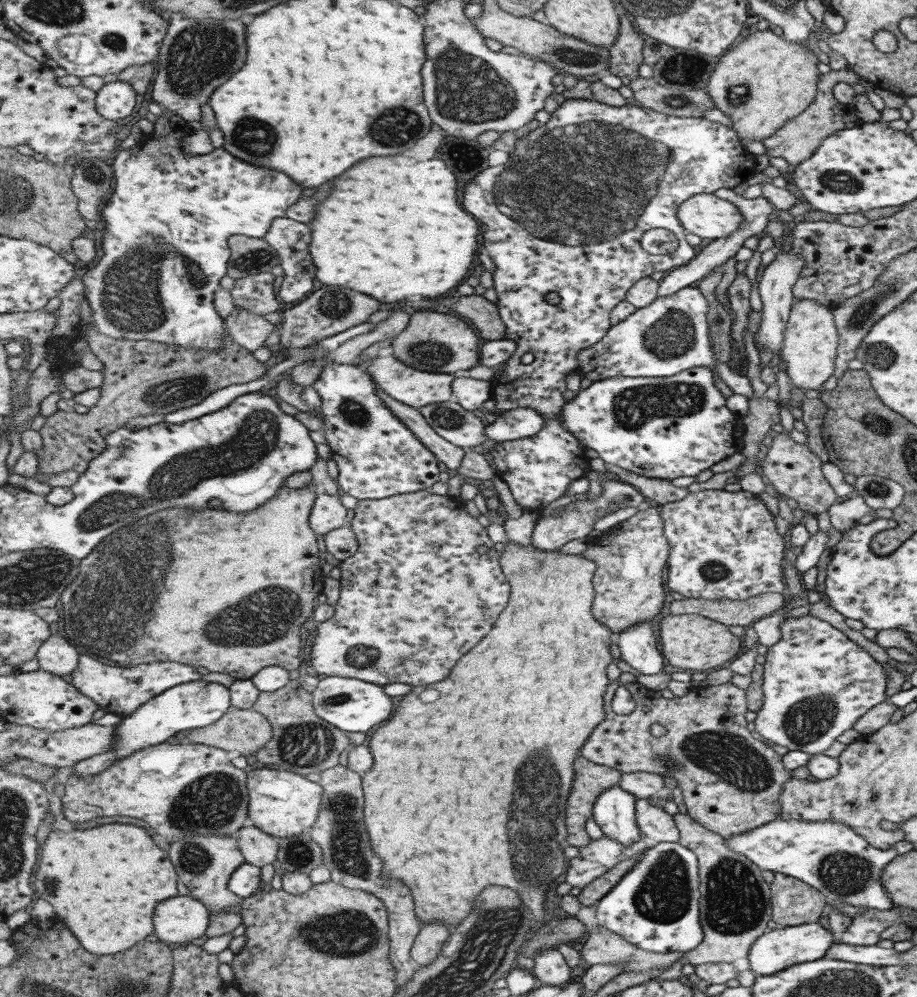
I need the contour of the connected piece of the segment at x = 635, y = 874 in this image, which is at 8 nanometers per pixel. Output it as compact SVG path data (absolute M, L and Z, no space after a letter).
M649 843L636 863L617 881L604 896L596 902L595 920L597 926L605 928L621 939L634 944L639 950L655 954L683 952L695 948L703 938L698 916L698 864L690 850L677 843Z

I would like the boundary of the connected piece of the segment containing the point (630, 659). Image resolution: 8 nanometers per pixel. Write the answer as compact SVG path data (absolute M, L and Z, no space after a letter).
M639 621L616 635L619 656L641 675L661 672L662 656L655 646L651 621Z

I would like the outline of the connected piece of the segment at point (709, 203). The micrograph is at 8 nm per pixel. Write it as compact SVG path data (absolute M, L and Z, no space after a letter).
M701 193L690 196L677 208L677 220L686 234L695 234L705 241L712 241L727 236L733 232L742 221L741 213L735 209L734 204L721 200L713 193Z

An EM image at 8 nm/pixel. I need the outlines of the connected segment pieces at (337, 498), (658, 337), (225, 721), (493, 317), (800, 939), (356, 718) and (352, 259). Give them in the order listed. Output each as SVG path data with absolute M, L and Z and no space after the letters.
M319 493L311 513L311 526L317 534L326 535L328 532L343 527L347 522L347 508L341 502L341 495Z
M696 287L659 296L611 326L596 346L580 352L580 376L602 381L614 376L670 377L693 367L713 366L714 356L705 321L707 304Z
M232 706L217 723L209 727L192 729L184 733L193 743L211 745L227 750L237 750L243 756L257 755L274 738L271 721L263 713L253 709Z
M456 295L451 296L447 302L448 308L472 321L485 341L505 339L506 324L500 315L498 305L483 295Z
M817 922L789 926L781 930L770 930L759 936L751 943L746 958L749 961L749 969L759 976L767 976L783 971L793 964L812 962L824 957L825 952L834 942L835 938L829 930L825 930Z
M322 676L318 687L312 692L314 696L315 712L323 719L344 730L345 732L369 732L375 730L379 724L383 724L391 718L395 710L393 698L383 692L383 685L367 682L359 679L345 678L340 676Z
M375 156L375 158L367 158L361 160L359 164L355 164L349 172L345 172L343 176L333 180L333 190L331 196L327 200L323 200L319 204L317 210L317 218L311 222L313 228L313 242L311 242L311 254L313 254L313 262L317 266L317 280L321 280L327 287L338 286L347 288L355 288L357 292L363 292L381 300L381 302L401 302L407 300L411 296L439 296L449 292L451 288L457 288L467 276L469 270L473 266L473 260L477 256L479 250L479 236L481 236L481 224L479 220L475 220L469 212L465 212L457 200L457 178L455 174L447 168L447 164L443 160L427 160L427 162L419 162L415 158L407 158L407 156Z

